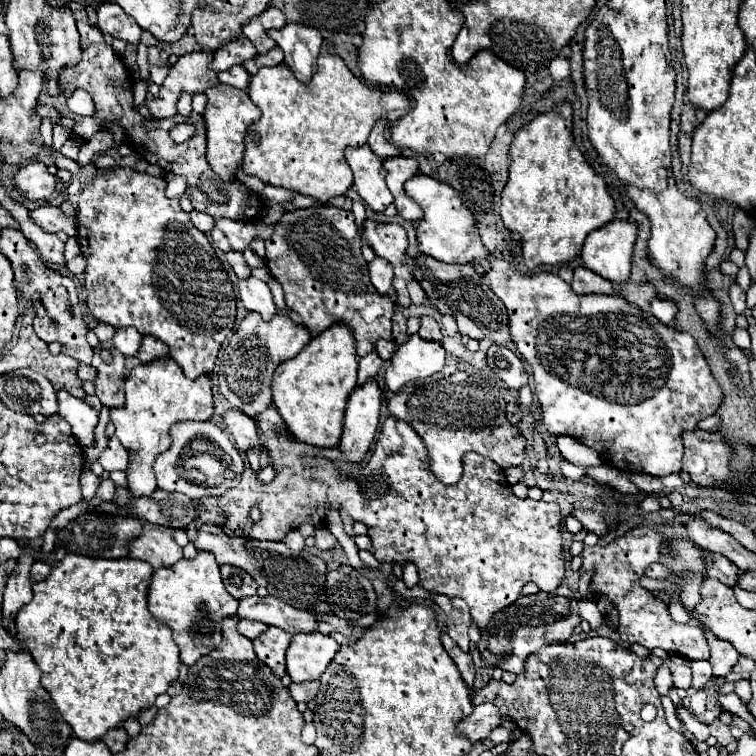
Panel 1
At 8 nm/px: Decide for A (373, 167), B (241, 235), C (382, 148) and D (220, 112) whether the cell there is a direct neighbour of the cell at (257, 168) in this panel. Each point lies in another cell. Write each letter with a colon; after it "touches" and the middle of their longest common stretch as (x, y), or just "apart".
A: touches (347, 163)
B: apart
C: touches (372, 128)
D: touches (250, 124)

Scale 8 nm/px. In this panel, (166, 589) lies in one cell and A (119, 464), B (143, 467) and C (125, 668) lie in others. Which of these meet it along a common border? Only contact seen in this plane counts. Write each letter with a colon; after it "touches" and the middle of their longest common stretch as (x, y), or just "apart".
A: apart
B: apart
C: touches (160, 620)

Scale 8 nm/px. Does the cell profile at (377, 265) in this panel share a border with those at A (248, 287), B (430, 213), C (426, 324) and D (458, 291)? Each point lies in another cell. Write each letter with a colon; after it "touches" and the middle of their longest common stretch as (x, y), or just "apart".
A: apart
B: apart
C: apart
D: apart

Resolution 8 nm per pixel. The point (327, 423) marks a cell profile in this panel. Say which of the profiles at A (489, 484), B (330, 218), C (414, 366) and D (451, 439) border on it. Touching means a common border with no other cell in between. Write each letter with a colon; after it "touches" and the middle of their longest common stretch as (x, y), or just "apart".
A: touches (289, 429)
B: touches (350, 331)
C: apart
D: apart

